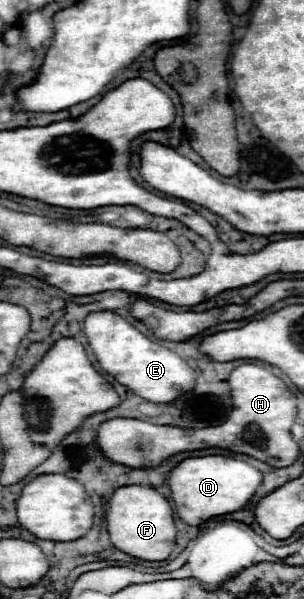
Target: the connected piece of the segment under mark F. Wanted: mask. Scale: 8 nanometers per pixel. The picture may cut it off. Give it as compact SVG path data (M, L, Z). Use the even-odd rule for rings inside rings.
M122 486L114 490L108 512L106 512L106 524L112 544L140 560L166 560L174 548L176 538L176 526L172 518L172 508L168 500L148 486Z

